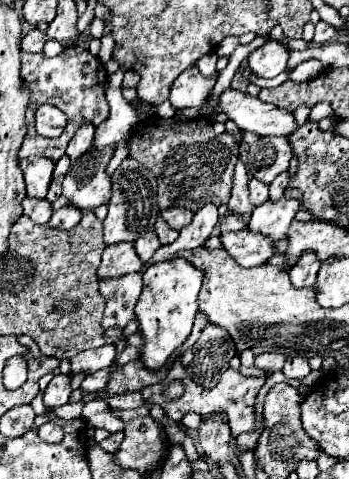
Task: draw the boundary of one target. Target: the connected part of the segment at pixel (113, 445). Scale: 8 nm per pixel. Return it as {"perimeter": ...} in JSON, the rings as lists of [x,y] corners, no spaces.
{"perimeter":[[[118,431],[118,433],[112,433],[112,435],[108,435],[102,443],[98,443],[98,447],[102,447],[104,451],[108,451],[108,453],[112,453],[112,451],[116,451],[118,447],[120,447],[120,441],[124,439],[124,433],[122,431]]]}

